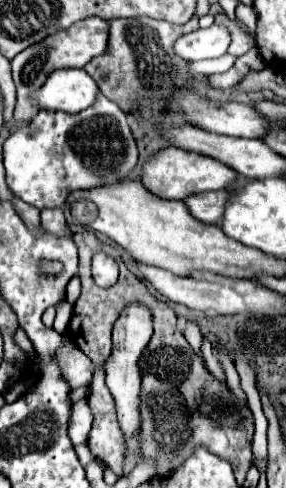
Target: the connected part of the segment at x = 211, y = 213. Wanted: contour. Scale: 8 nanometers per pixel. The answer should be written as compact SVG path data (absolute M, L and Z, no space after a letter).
M217 190L217 192L201 192L193 194L185 200L191 214L205 222L205 224L221 224L221 214L225 212L225 196L229 196L229 190Z

